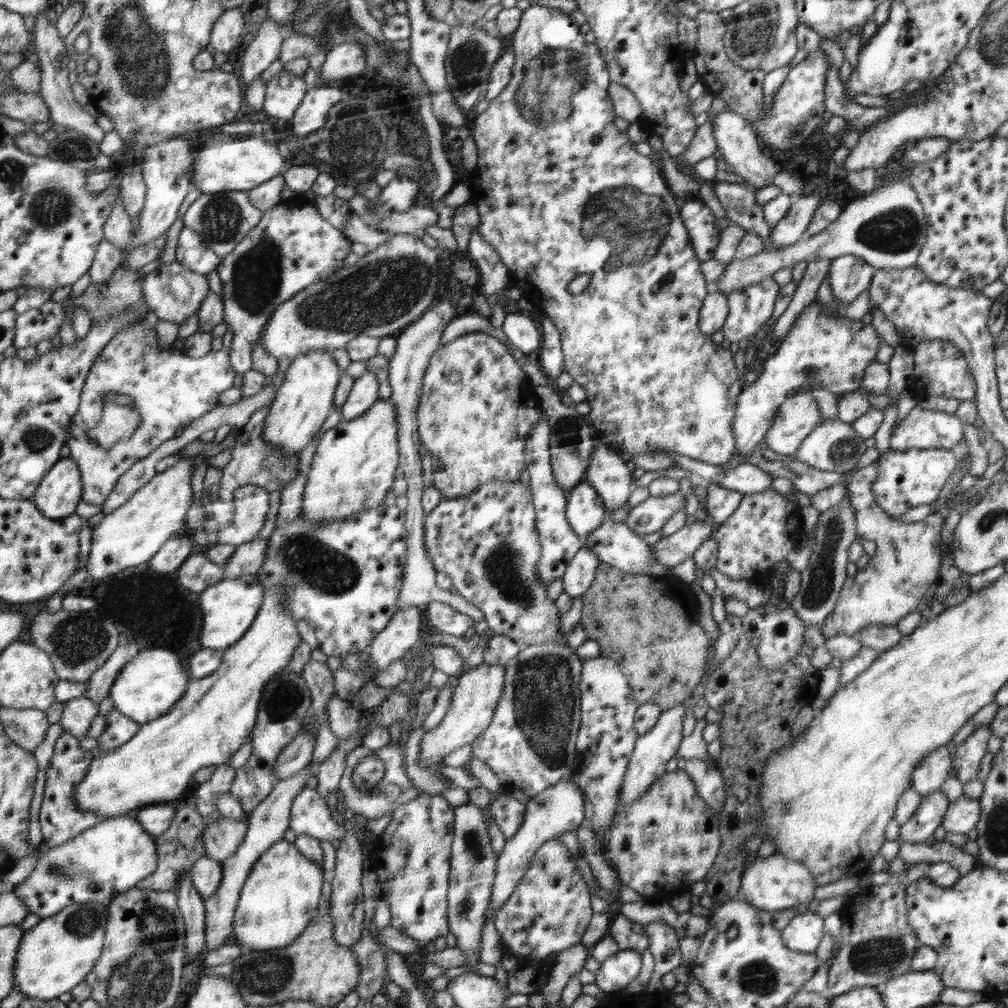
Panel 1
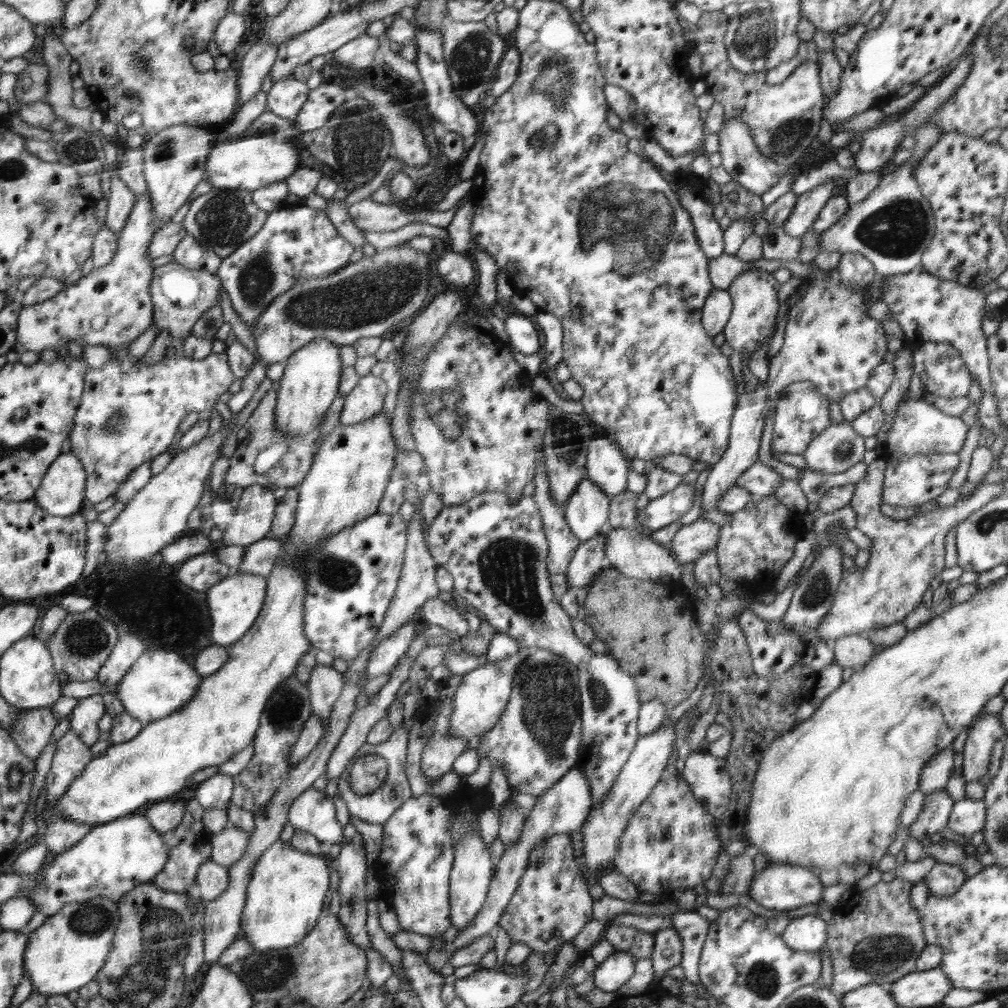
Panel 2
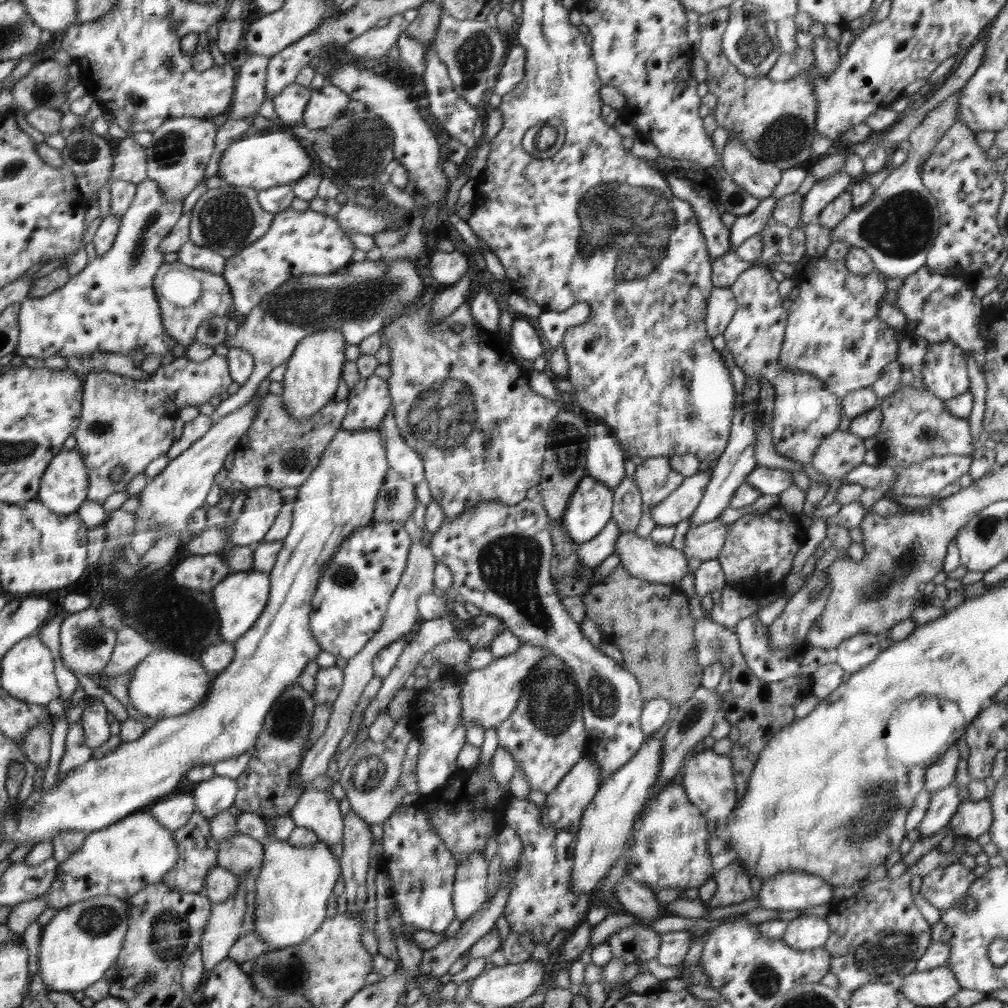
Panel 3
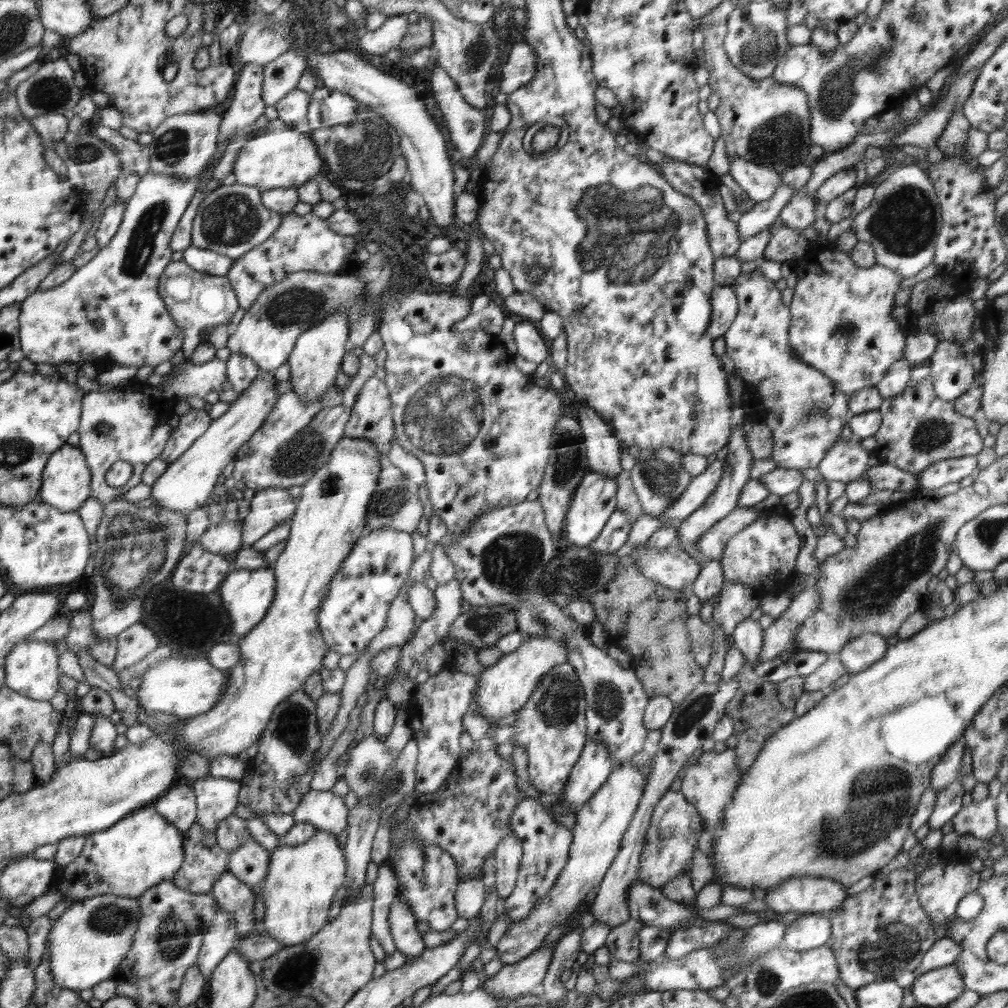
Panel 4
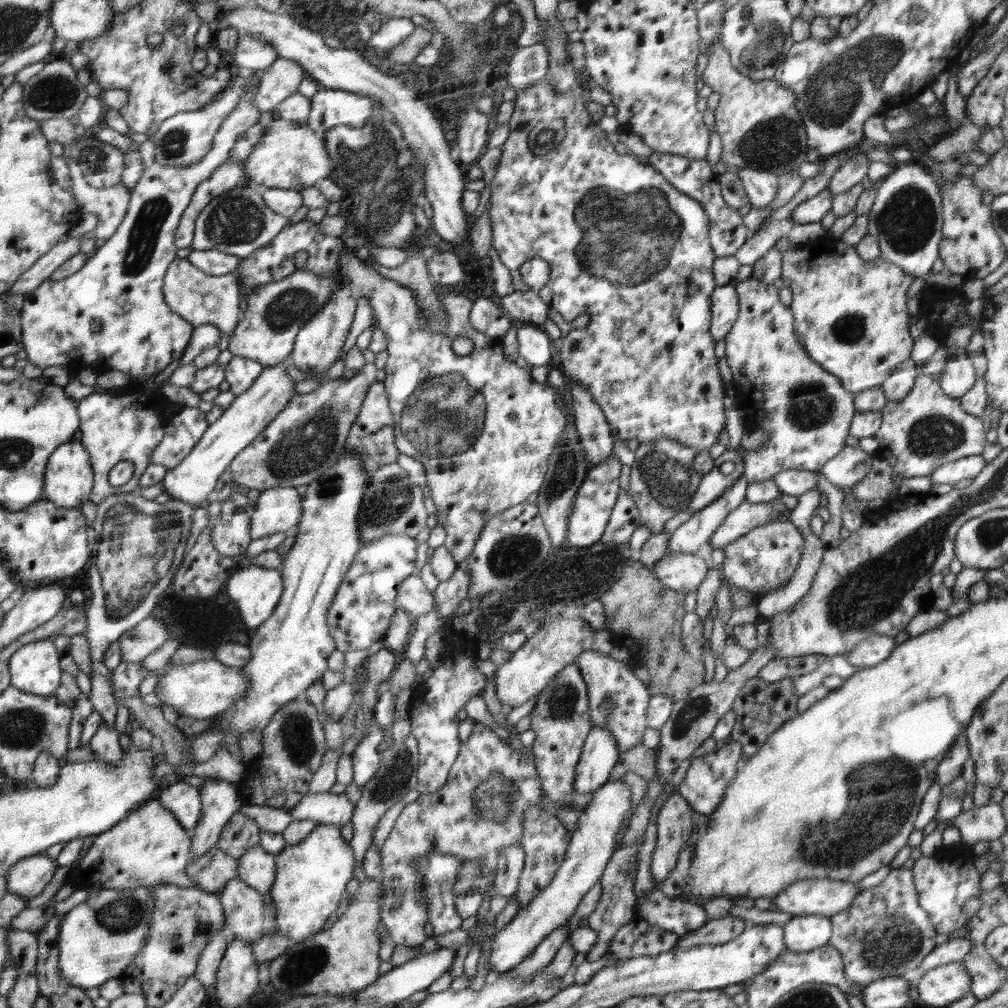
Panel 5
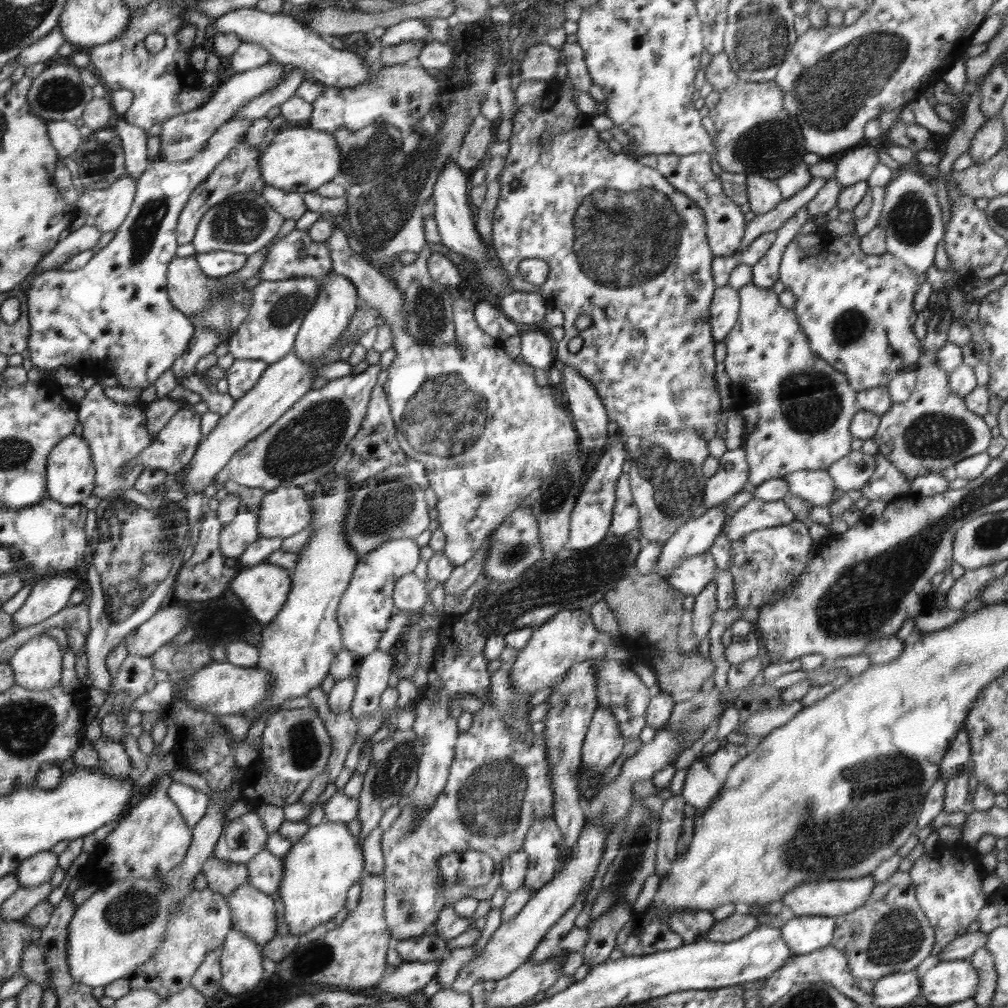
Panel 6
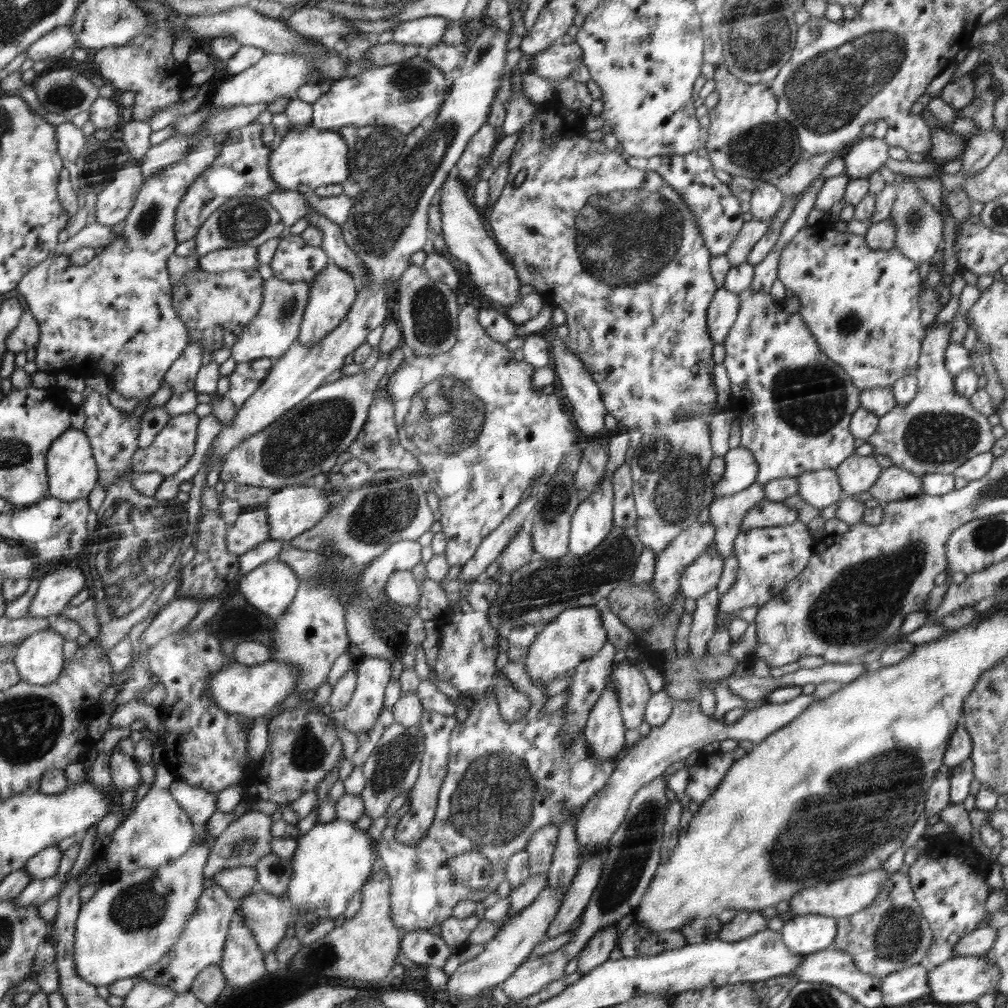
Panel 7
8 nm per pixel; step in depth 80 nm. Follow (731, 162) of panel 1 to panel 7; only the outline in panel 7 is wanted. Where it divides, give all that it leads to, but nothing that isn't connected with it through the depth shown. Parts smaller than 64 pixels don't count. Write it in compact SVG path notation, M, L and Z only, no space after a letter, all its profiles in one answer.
M758 181L756 190L752 193L750 201L750 214L753 219L772 221L783 204L785 195L778 190L772 181Z

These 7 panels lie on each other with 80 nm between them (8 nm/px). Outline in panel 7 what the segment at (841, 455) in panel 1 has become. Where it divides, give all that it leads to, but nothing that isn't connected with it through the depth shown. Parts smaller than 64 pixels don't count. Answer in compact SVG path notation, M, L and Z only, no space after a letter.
M856 453L846 458L835 470L845 496L868 492L882 472L875 456L858 456Z

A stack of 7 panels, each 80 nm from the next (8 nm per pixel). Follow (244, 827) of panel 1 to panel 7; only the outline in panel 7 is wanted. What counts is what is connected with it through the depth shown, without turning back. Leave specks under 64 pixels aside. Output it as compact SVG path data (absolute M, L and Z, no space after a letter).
M268 853L259 858L253 867L257 872L257 889L274 896L281 896L286 892L293 873L292 859Z

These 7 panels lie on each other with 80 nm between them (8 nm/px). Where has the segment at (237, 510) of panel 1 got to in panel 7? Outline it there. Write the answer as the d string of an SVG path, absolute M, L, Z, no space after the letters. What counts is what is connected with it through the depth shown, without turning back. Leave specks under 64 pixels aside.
M305 485L283 487L270 496L266 502L266 514L269 517L269 538L281 542L292 540L298 534L310 530L332 507L335 499L323 489L309 488Z

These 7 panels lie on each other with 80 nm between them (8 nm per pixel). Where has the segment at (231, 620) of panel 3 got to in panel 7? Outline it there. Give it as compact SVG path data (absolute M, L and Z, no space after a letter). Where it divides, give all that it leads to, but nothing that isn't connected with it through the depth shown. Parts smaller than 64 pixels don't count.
M277 559L242 576L238 582L238 590L247 602L270 618L283 614L299 588L300 578Z

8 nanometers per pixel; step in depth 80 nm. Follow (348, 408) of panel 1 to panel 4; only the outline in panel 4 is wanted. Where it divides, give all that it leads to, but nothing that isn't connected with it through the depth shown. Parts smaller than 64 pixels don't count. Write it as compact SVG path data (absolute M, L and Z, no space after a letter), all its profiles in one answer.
M376 376L370 377L362 388L358 401L353 406L352 417L345 428L345 437L354 438L354 440L372 441L378 449L378 458L388 458L395 433L391 405L392 399L389 397L389 389L385 385L385 381L378 379Z

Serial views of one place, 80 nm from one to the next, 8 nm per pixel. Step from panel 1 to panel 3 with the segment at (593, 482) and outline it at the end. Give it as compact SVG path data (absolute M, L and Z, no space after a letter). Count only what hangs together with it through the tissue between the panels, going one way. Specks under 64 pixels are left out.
M587 421L587 475L604 483L610 491L618 489L625 477L625 453L609 428L598 421Z

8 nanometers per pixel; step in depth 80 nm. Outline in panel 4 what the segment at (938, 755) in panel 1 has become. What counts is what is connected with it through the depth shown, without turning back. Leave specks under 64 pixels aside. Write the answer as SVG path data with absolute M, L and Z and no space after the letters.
M962 738L946 751L938 764L933 766L929 784L932 790L940 791L961 777L960 764L962 764L962 757L964 756L964 745L966 746L966 743Z

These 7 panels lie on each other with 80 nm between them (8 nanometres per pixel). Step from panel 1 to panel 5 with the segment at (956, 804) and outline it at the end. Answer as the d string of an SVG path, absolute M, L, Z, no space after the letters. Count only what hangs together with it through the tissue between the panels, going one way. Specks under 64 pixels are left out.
M990 800L979 807L962 811L952 819L953 827L961 834L962 844L972 848L978 841L1000 838L1006 830L1006 821L1001 806Z

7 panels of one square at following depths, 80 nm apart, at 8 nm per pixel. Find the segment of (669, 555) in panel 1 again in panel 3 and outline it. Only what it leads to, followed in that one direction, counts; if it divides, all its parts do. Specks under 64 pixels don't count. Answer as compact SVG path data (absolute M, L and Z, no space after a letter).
M716 519L688 529L684 536L682 553L688 559L697 558L701 561L717 559L730 525Z

